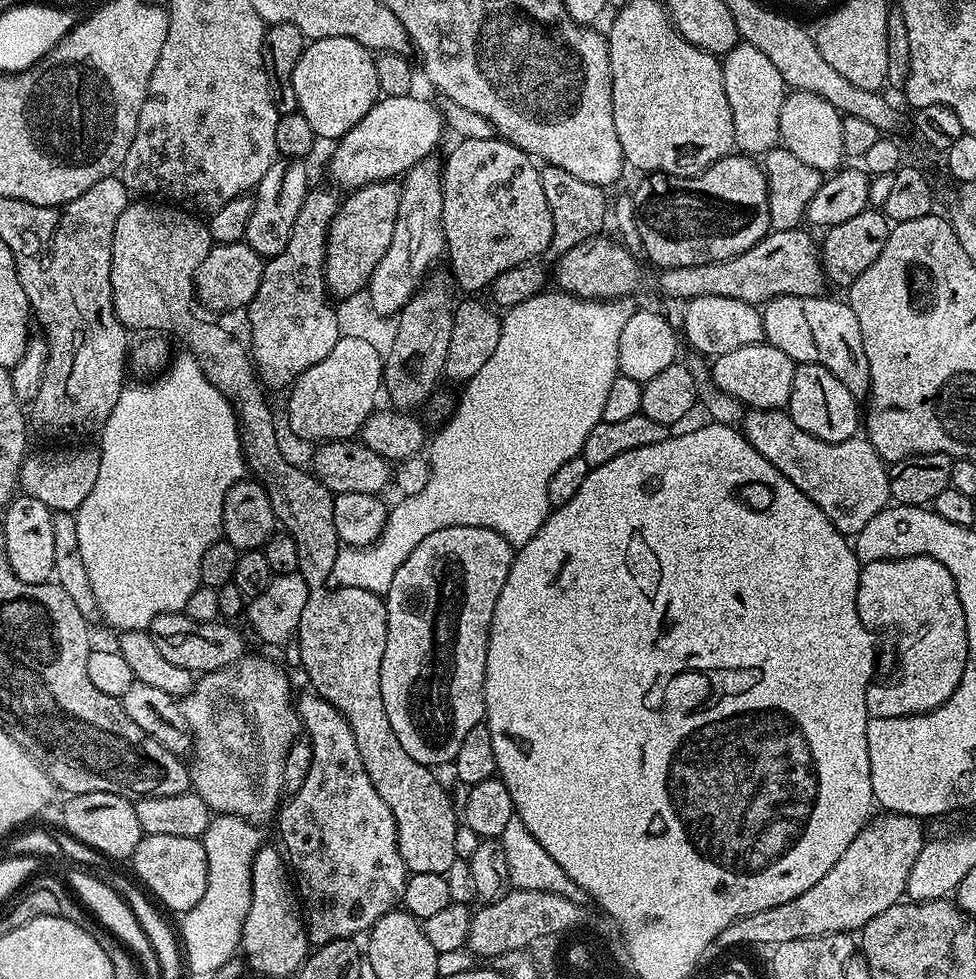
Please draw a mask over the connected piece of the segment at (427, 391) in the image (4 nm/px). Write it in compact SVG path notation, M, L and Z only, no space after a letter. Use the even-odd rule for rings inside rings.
M429 275L398 314L395 321L396 337L388 352L386 348L382 388L386 396L388 392L388 400L392 403L389 405L396 410L416 410L412 408L426 403L431 398L436 383L441 383L444 374L446 354L450 350L454 288L447 275L436 275Z

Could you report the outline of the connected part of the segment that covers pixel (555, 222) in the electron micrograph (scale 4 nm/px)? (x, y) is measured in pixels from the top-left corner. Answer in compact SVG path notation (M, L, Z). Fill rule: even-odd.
M544 164L540 168L542 190L546 190L546 202L550 206L552 219L552 237L546 256L555 262L566 254L566 250L574 250L578 242L586 242L591 236L601 235L605 231L604 219L608 216L608 200L605 189L594 186L590 182L582 182L582 178L574 178L570 170L562 170L553 164Z

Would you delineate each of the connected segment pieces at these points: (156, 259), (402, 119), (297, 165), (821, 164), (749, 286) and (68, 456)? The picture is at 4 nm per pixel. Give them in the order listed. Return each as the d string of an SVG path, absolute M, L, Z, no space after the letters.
M132 200L129 201L127 208L122 210L116 223L114 224L114 239L111 243L111 301L114 302L115 316L123 327L130 332L134 330L152 330L148 332L162 332L158 330L171 330L172 333L186 346L185 351L193 356L196 361L199 362L199 368L205 374L208 381L219 390L228 400L231 401L233 407L236 410L237 424L239 426L240 442L244 448L244 459L247 467L253 472L258 478L261 485L267 492L267 497L270 498L271 505L274 506L274 512L277 521L281 525L284 524L286 527L286 535L290 538L294 538L294 546L298 546L298 566L296 571L300 573L301 578L306 582L308 589L323 588L331 581L332 571L334 570L334 558L338 558L340 549L342 547L340 539L338 538L338 530L334 526L334 493L328 487L322 483L320 477L313 474L311 471L303 472L296 464L291 464L286 457L283 456L281 448L278 446L278 436L276 434L276 426L274 424L274 416L270 410L270 406L262 392L264 390L261 381L259 380L258 374L251 361L251 355L244 347L222 326L214 322L206 322L202 318L198 318L192 312L192 304L195 301L195 278L198 267L202 266L203 259L209 254L210 250L214 247L214 241L212 235L209 232L207 223L200 219L195 213L184 209L183 207L173 205L168 202L159 202L156 200Z
M419 94L410 96L384 96L377 99L376 104L347 134L335 141L332 161L328 164L328 172L344 187L344 190L355 190L367 184L377 184L379 180L395 181L403 177L405 172L418 162L429 159L432 152L440 144L440 139L446 133L446 120L435 103L423 100Z
M278 158L274 166L262 174L262 182L256 184L244 240L259 256L271 258L286 250L286 242L290 242L290 230L294 230L294 218L298 218L298 210L302 210L302 202L310 190L306 165L304 160Z
M789 91L782 106L780 144L790 150L794 158L806 162L808 166L814 166L814 170L822 174L835 172L846 160L842 144L842 113L818 94Z
M791 228L781 232L772 230L763 236L750 250L738 254L729 260L720 260L717 264L702 266L682 266L665 268L659 273L660 288L672 300L687 302L703 296L729 296L746 301L747 304L763 306L779 296L818 296L825 291L826 277L824 267L820 264L820 250L817 241L811 240L800 228Z
M92 447L68 448L65 452L35 452L25 456L20 463L20 488L27 495L38 498L38 502L42 502L53 512L75 513L76 509L82 506L82 502L86 502L86 494L94 490L94 482L98 482L99 451Z

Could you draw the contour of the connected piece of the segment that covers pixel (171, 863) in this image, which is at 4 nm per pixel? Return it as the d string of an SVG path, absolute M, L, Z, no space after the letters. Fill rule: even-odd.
M174 834L141 835L132 855L130 867L136 871L135 879L169 913L183 914L194 906L198 906L198 901L206 890L206 874L208 873L206 850L197 838L174 838Z

